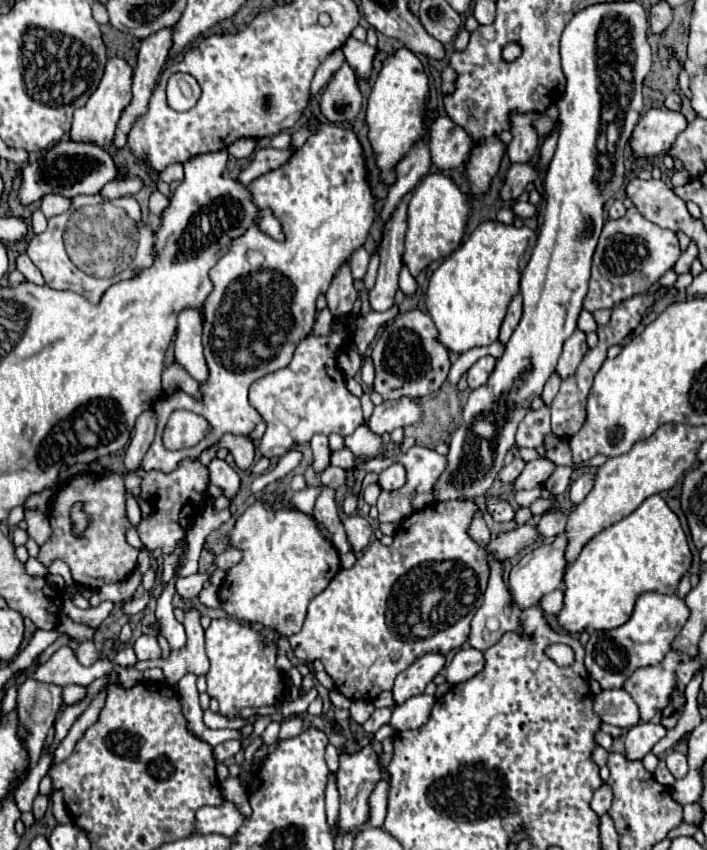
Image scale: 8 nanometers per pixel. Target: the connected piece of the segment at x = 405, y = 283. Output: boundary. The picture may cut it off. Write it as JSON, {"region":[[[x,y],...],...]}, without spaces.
{"region":[[[403,266],[401,270],[401,276],[399,276],[399,288],[405,292],[405,294],[413,294],[417,284],[415,284],[415,278],[409,274],[409,270]]]}

